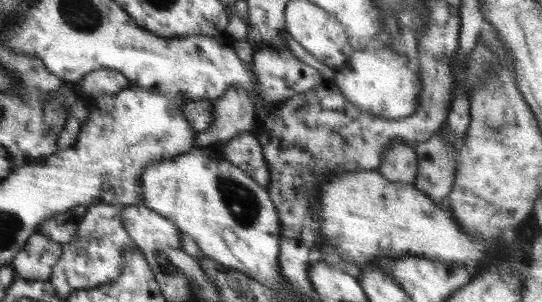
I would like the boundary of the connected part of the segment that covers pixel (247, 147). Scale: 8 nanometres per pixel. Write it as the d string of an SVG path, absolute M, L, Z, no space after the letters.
M243 132L234 136L221 148L224 157L247 173L264 189L269 185L269 167L266 165L260 140L256 132Z

